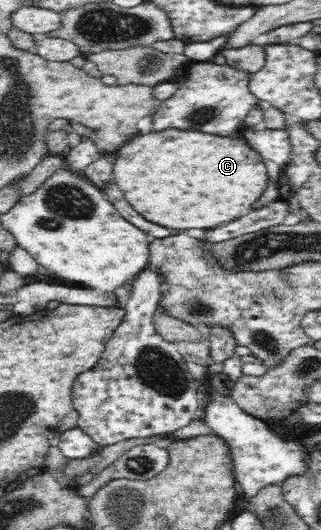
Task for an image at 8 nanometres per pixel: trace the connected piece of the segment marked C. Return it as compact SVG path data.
M166 129L162 133L138 134L116 151L113 181L124 191L132 207L152 223L181 231L222 227L252 211L252 203L270 183L262 156L248 147L241 137L214 136L197 130Z

